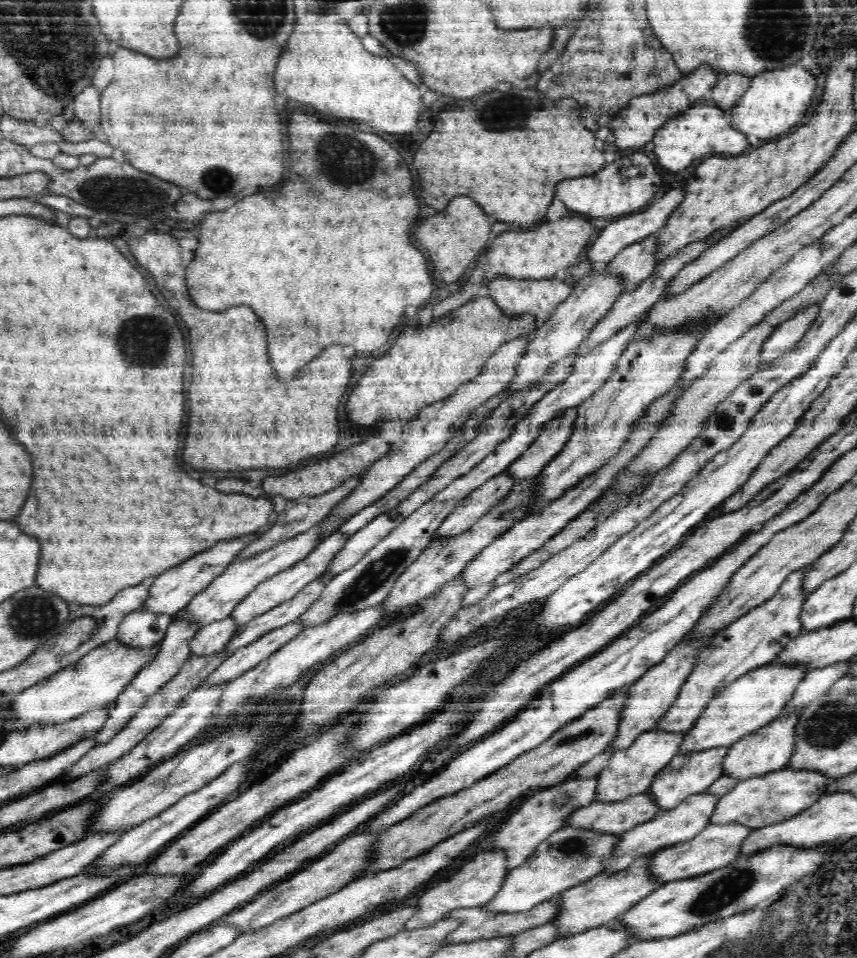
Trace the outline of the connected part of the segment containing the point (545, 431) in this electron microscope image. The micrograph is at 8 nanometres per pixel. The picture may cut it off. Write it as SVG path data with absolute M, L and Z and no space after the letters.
M577 405L566 408L552 420L546 421L538 438L508 468L514 483L527 477L538 477L541 470L552 460L574 432L577 419Z

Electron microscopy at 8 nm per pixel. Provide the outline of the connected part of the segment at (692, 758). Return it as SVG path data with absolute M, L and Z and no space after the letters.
M717 747L700 752L690 752L686 755L677 754L668 764L663 765L657 773L654 780L651 781L647 793L655 800L655 806L661 812L676 808L685 798L696 793L702 793L715 781L723 775L722 763L723 757L727 753L726 747Z

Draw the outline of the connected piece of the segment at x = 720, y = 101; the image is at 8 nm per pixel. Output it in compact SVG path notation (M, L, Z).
M728 73L719 76L712 89L712 102L726 113L735 107L737 100L750 86L751 78L742 73Z

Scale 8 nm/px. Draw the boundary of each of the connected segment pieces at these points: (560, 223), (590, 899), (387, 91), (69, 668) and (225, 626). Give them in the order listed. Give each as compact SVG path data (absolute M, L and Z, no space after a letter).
M560 218L550 224L542 224L530 232L502 232L490 246L484 250L484 254L477 258L474 272L470 274L468 282L458 294L452 294L450 298L442 300L434 308L434 318L444 316L459 305L475 298L478 289L497 276L518 277L521 279L540 280L544 277L561 277L569 267L574 266L580 260L580 254L586 250L586 244L590 242L590 236L594 232L594 226L582 218Z
M651 854L642 855L624 870L593 876L590 880L585 880L574 885L573 888L560 892L555 897L559 908L550 920L552 926L556 928L556 935L561 938L568 937L614 922L623 915L623 912L626 912L626 909L632 908L643 897L657 890L660 883L651 882L647 876L647 864L651 857Z
M320 14L318 26L322 28L294 28L286 48L282 50L278 64L276 64L276 90L296 102L314 106L320 114L334 114L342 118L356 118L364 120L372 128L402 134L410 132L418 124L420 103L423 87L410 82L396 68L394 59L390 56L374 56L362 48L360 38L338 18L330 18L330 14Z
M117 639L99 645L92 652L86 653L80 660L67 665L53 676L42 680L39 684L24 689L9 700L10 710L16 723L14 731L19 724L26 728L34 723L60 724L72 720L79 714L90 709L100 708L103 705L114 704L121 692L148 664L156 658L161 642L154 646L137 649L137 646L124 645Z
M232 616L202 627L191 641L191 655L204 656L224 650L238 627Z

